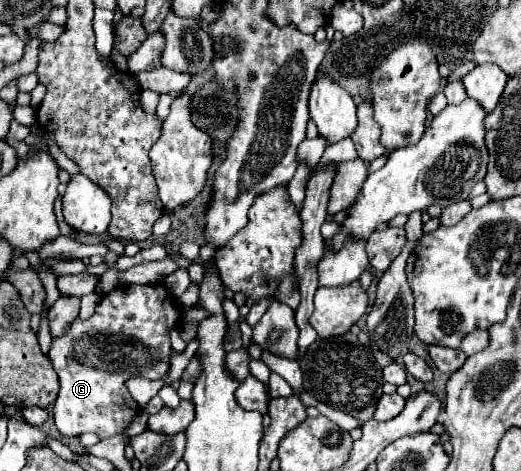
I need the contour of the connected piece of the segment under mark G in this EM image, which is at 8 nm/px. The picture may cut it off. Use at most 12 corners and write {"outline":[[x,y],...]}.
{"outline":[[165,285],[117,287],[55,337],[55,427],[125,435],[131,377],[169,371],[183,313]]}

